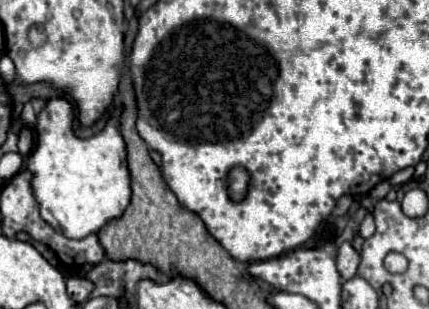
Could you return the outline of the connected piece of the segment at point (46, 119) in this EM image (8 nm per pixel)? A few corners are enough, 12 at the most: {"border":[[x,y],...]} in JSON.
{"border":[[49,100],[27,160],[41,218],[97,234],[131,198],[115,110],[87,140]]}

